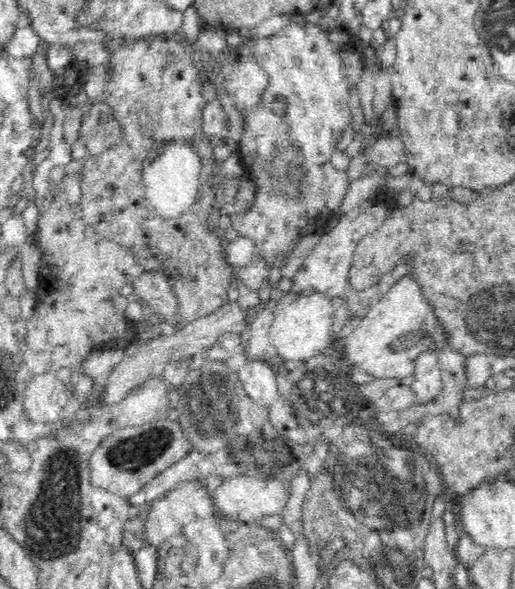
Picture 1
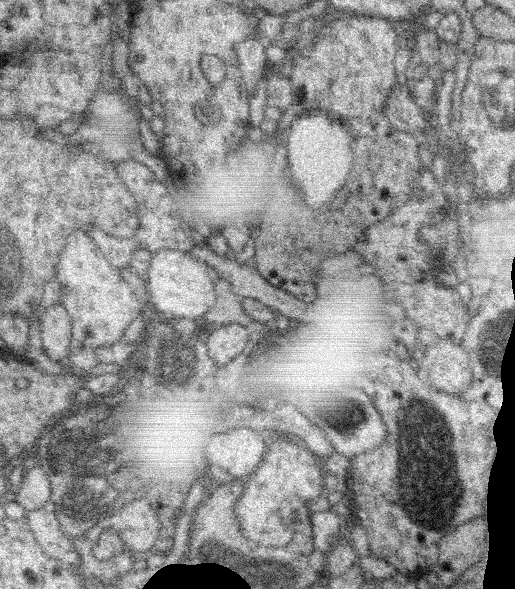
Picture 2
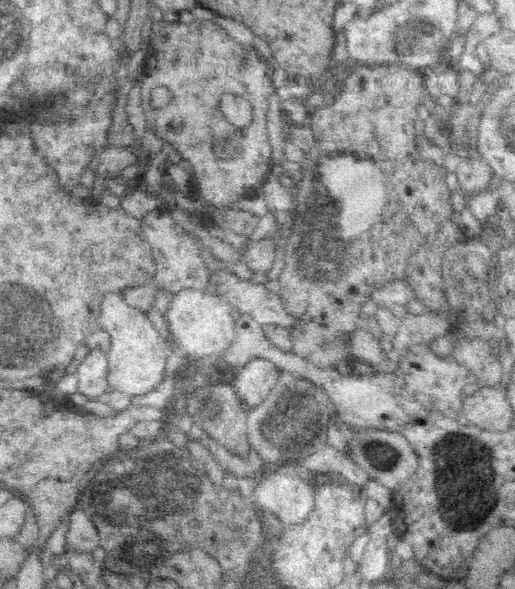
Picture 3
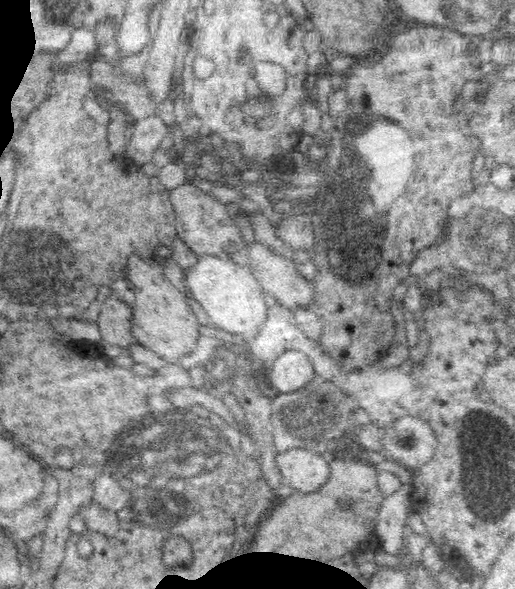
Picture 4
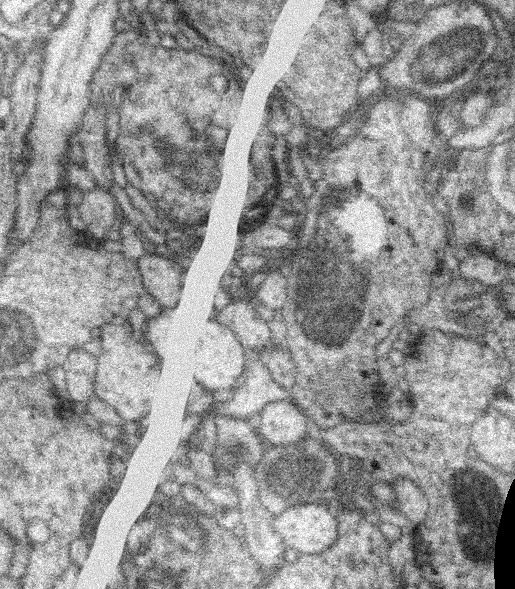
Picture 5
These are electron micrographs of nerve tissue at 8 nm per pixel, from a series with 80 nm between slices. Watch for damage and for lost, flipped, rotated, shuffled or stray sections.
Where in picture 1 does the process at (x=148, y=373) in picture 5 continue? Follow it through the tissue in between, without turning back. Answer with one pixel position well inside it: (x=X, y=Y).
(x=401, y=312)

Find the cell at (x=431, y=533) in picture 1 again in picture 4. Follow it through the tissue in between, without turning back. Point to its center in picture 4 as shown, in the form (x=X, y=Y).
(x=108, y=497)

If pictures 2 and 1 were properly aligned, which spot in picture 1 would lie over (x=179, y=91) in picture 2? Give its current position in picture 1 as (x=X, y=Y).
(x=317, y=133)

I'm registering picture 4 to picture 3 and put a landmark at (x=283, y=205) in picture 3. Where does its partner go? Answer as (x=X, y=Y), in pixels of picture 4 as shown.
(x=319, y=176)

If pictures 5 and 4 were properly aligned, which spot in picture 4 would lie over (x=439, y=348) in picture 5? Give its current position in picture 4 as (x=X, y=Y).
(x=455, y=290)

